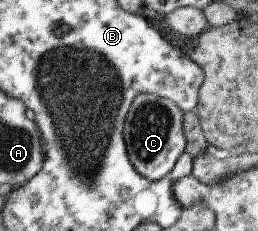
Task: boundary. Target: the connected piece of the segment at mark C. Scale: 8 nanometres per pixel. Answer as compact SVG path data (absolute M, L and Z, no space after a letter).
M141 94L136 102L133 102L133 108L125 124L125 136L128 139L133 164L149 180L157 182L169 177L169 174L176 170L180 158L187 152L184 115L184 110L181 110L177 102L159 94Z

